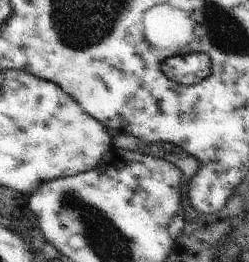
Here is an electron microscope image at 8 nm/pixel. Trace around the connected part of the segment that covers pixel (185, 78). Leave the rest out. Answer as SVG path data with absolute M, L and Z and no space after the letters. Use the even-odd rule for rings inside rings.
M204 52L168 58L161 63L162 73L183 86L193 86L204 81L213 72L212 69L212 57Z

